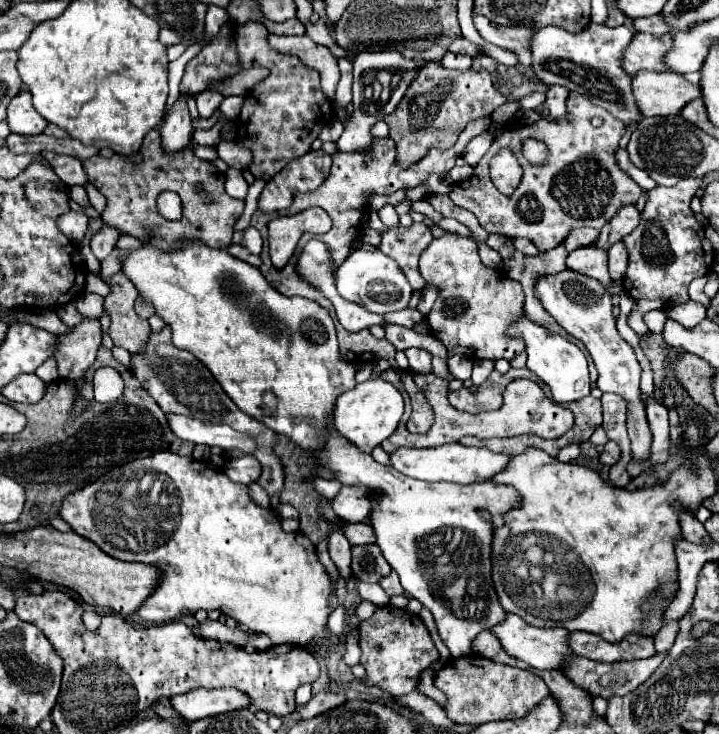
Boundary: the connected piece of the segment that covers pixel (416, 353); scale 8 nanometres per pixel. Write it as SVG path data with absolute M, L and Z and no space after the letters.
M407 349L405 351L407 359L409 359L409 369L421 375L429 375L431 373L431 353L425 349Z

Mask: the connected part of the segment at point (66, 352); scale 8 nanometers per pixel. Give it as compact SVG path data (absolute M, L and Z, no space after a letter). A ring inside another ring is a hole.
M83 319L71 333L57 335L57 355L59 375L77 385L83 383L85 371L93 365L97 349L101 347L101 323L99 319Z

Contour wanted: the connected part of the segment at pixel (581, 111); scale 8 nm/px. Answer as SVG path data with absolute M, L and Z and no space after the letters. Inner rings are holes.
M577 91L569 93L569 115L561 119L539 119L531 125L517 123L519 119L509 119L493 141L491 149L475 167L473 179L455 185L451 191L451 201L459 207L471 211L487 233L505 235L509 239L529 239L541 253L557 247L569 231L577 227L601 229L625 203L637 203L643 189L617 165L615 153L619 149L619 139L625 133L621 121L617 121L609 111L593 105ZM601 117L603 125L593 127L591 119ZM527 137L543 141L547 145L547 159L543 165L529 163L521 147ZM511 147L523 165L523 179L517 191L507 197L495 189L489 181L489 161L501 149Z

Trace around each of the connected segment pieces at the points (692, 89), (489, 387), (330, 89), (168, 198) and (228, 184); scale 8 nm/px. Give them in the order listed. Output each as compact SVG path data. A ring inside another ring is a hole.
M639 71L633 75L633 95L645 117L679 115L685 103L701 97L701 87L671 71Z
M511 369L509 373L501 375L499 371L493 371L476 391L459 389L449 393L449 403L465 413L483 413L483 411L496 410L502 406L503 392L507 385L517 378L532 379L543 389L545 396L552 399L550 388L538 379L529 369Z
M269 35L269 43L281 53L297 55L305 63L305 67L317 69L323 77L321 79L323 93L333 99L335 87L339 81L339 67L337 67L337 59L333 57L333 53L327 47L313 43L307 35L301 35L301 37Z
M169 191L161 193L157 207L165 219L179 219L181 217L181 199L177 193L169 193Z
M229 167L229 169L225 171L225 177L227 177L227 181L225 181L225 191L227 191L231 197L235 197L235 199L245 199L249 185L247 185L247 181L243 179L243 171L239 171L239 169L235 169L235 167Z

